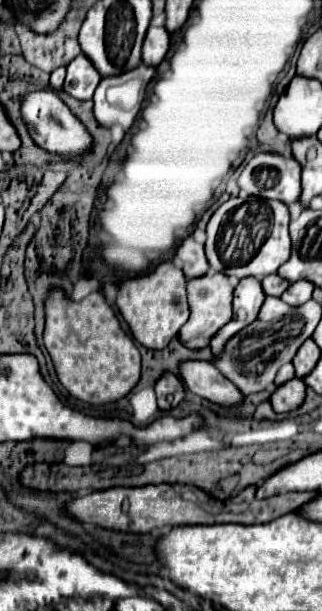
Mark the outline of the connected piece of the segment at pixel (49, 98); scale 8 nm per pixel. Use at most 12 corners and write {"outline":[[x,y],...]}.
{"outline":[[66,68],[52,92],[22,102],[30,136],[50,154],[72,158],[90,150],[90,134],[56,96]]}

